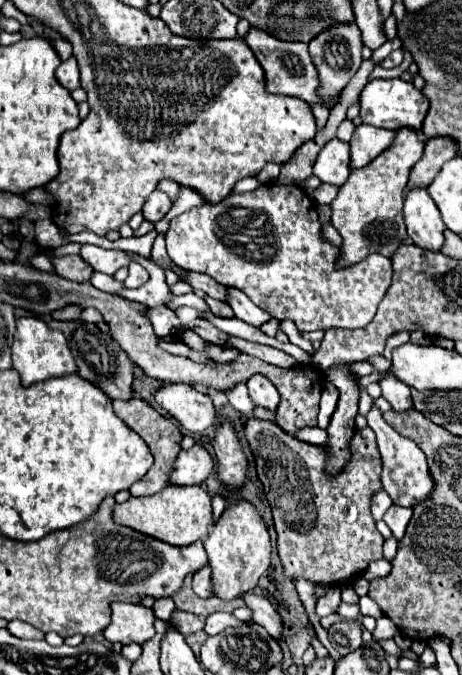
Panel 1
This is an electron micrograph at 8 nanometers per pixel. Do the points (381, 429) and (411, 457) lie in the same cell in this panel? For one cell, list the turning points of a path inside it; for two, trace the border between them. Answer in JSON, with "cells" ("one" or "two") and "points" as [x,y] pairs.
{"cells":"one","points":[[407,455]]}

